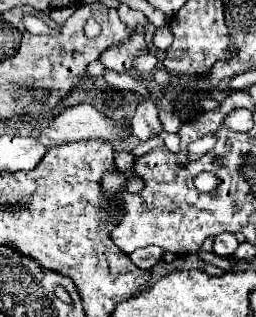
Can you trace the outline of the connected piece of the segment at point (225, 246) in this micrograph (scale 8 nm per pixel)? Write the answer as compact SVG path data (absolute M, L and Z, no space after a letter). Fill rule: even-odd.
M225 232L225 234L219 234L217 238L215 238L215 244L213 244L213 252L217 254L217 256L233 256L233 250L237 250L237 238L233 236L233 234L229 234L229 232Z

